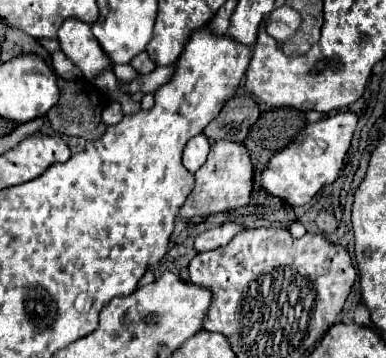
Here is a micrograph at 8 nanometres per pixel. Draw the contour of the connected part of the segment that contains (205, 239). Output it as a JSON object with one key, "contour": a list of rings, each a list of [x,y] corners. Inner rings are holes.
{"contour":[[[223,224],[223,226],[217,226],[217,228],[211,228],[203,234],[199,234],[195,238],[195,244],[193,248],[197,252],[209,252],[209,250],[215,250],[219,246],[225,246],[239,230],[243,230],[243,226],[237,226],[237,224]]]}

